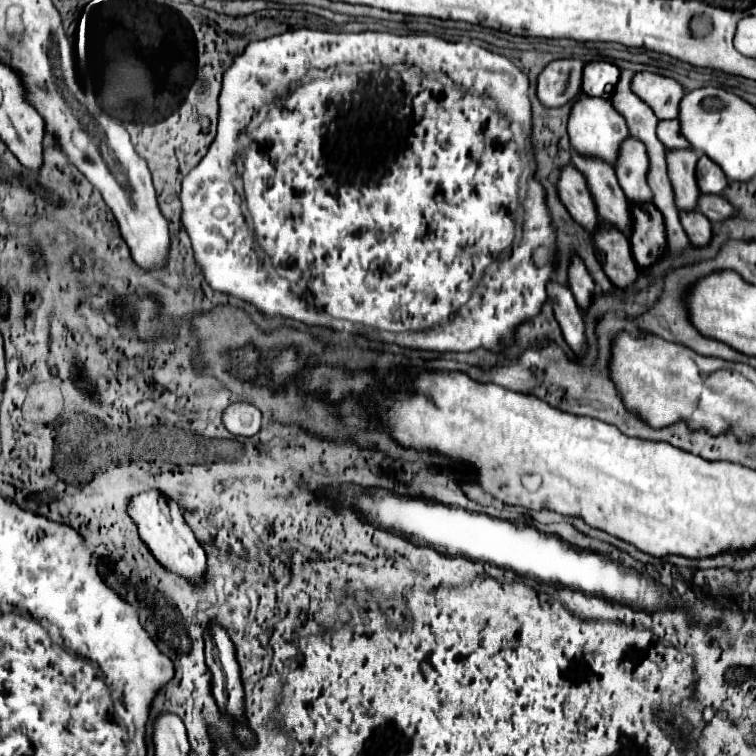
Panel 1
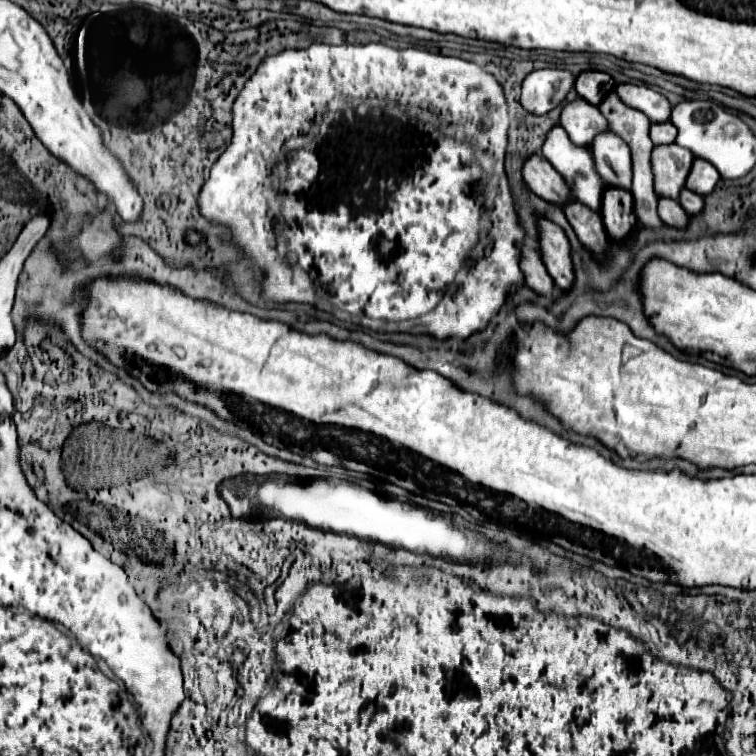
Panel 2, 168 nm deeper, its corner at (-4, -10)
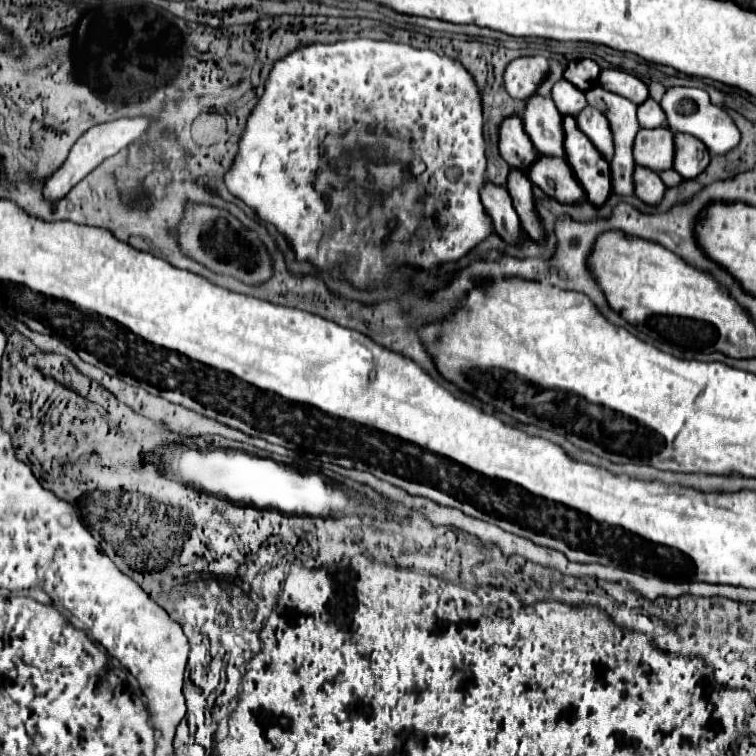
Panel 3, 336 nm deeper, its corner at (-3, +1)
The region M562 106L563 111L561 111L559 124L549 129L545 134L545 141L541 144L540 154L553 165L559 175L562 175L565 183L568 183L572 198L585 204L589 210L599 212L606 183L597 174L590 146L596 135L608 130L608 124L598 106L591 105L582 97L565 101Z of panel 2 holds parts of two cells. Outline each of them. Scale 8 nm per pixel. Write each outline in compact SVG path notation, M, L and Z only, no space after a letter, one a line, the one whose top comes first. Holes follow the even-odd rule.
M582 97L563 103L559 125L565 129L569 140L578 147L590 147L593 138L608 130L605 117L598 106L591 105Z
M558 124L545 134L545 141L541 144L540 154L553 165L559 175L562 175L565 183L568 183L572 198L576 198L578 202L585 204L586 207L589 207L589 210L600 211L606 183L597 174L590 147L578 147L578 145L570 142L569 135L566 135L565 129Z

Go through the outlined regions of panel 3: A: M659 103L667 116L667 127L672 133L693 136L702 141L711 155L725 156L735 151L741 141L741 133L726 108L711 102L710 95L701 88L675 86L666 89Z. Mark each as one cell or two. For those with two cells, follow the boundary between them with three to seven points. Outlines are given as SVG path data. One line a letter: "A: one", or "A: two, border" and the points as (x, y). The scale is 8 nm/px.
A: one

